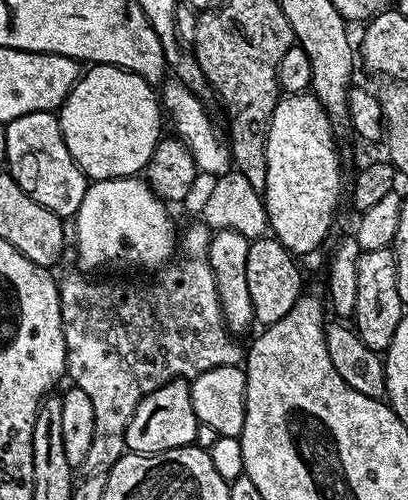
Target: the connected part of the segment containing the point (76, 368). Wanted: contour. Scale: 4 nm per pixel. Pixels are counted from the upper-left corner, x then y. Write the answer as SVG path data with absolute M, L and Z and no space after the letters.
M196 219L187 230L182 230L181 240L177 245L177 256L168 261L166 265L158 270L156 277L151 277L148 281L143 281L140 285L134 285L131 281L94 281L94 276L84 275L82 272L71 273L67 278L59 281L59 298L61 299L61 323L63 324L63 334L65 335L65 347L67 348L67 372L66 376L71 377L70 384L74 388L85 391L89 395L89 403L93 403L93 443L89 447L89 455L85 455L82 468L87 471L99 471L104 467L109 467L117 463L124 453L128 452L125 443L125 431L129 427L129 419L133 419L133 411L137 411L137 403L145 399L157 387L176 379L194 379L198 373L209 371L213 367L225 367L226 365L239 365L244 360L244 346L239 346L236 338L227 330L227 324L221 311L221 303L217 295L217 283L213 279L213 271L209 267L209 243L213 236L213 230L202 219Z

